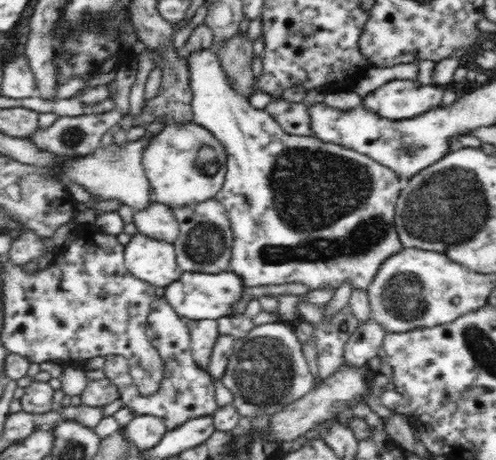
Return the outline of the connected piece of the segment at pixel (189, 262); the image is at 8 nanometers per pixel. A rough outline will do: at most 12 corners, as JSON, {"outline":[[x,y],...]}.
{"outline":[[222,202],[171,207],[179,268],[232,273]]}

